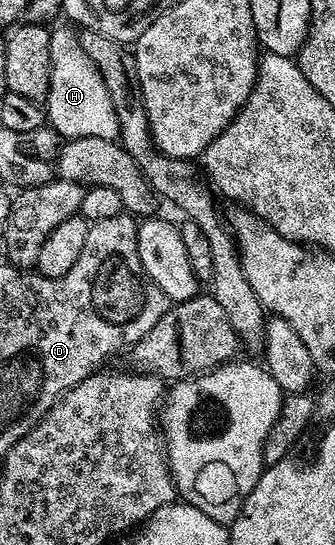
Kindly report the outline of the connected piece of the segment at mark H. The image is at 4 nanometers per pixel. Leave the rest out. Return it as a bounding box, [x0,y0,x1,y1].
[46,24,120,140]

